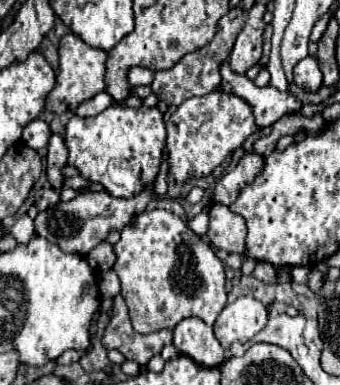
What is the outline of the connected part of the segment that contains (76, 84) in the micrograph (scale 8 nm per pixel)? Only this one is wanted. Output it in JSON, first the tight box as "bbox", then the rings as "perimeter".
{"bbox":[45,33,107,113],"perimeter":[[[67,33],[65,37],[61,37],[61,41],[59,41],[59,73],[57,73],[57,85],[51,89],[51,93],[49,93],[47,101],[45,101],[45,109],[47,111],[53,111],[53,113],[63,113],[63,111],[73,109],[79,103],[91,99],[95,93],[103,91],[105,89],[105,83],[103,83],[105,59],[107,59],[107,53],[103,49],[89,47],[77,35]]]}

